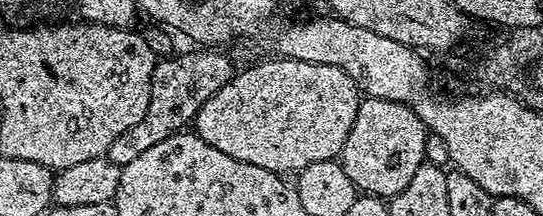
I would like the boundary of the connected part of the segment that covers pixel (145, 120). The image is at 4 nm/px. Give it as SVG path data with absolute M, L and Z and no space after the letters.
M194 49L187 55L175 53L162 57L155 62L152 69L152 85L148 97L148 113L132 125L132 129L124 129L112 145L108 145L105 158L111 159L118 167L128 165L128 161L140 157L152 145L160 145L168 137L179 134L185 125L193 124L198 110L236 74L236 66L220 49Z

